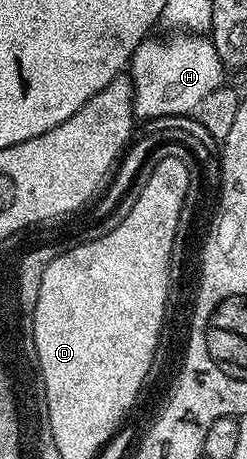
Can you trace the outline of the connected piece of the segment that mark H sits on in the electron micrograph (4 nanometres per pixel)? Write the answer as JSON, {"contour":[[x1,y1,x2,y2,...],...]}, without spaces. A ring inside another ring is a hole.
{"contour":[[183,32,178,36,167,36,171,38,155,37,147,37,135,49,129,63,129,81,131,89,135,91,135,117,142,120,142,118,167,118,170,114,190,115,197,108,197,104,201,104,201,99,221,84,221,78,219,78,221,63,215,43,210,37,190,32]]}

